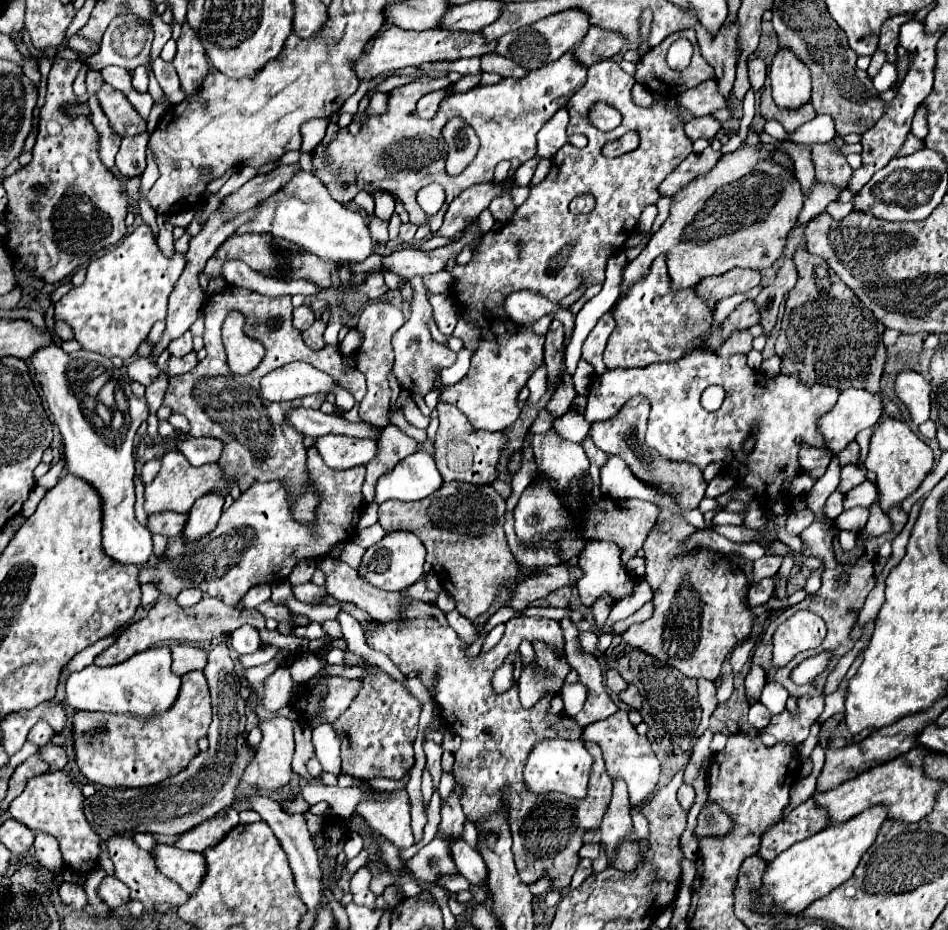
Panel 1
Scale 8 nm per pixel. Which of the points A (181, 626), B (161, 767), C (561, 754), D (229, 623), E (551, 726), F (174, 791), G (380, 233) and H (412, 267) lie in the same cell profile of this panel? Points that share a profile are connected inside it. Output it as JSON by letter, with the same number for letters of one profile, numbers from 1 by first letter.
{"A":1,"B":2,"C":3,"D":1,"E":4,"F":5,"G":6,"H":7}

